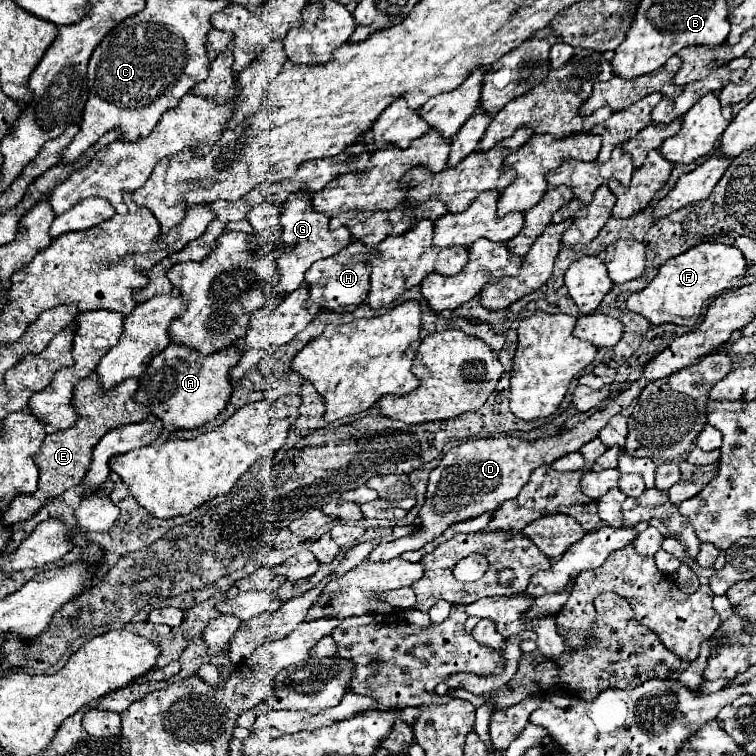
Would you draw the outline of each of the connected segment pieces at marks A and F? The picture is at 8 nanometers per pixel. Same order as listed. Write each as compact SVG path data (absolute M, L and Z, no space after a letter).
M170 343L152 359L140 377L134 399L148 407L150 413L156 415L168 431L196 429L212 421L228 405L232 393L228 371L238 363L238 359L238 347L226 347L212 355L200 355L198 351L192 351L184 345Z
M700 243L686 253L668 259L650 285L628 297L628 309L644 315L652 325L676 323L676 325L696 325L702 307L708 305L716 295L730 291L746 273L744 255L730 245L722 243Z

